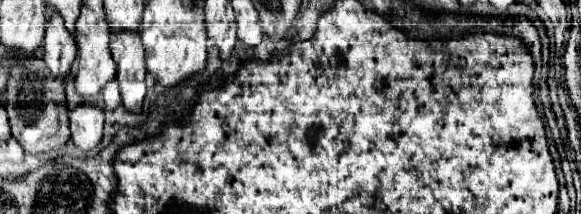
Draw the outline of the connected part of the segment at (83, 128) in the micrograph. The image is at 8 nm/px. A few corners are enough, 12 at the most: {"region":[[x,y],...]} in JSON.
{"region":[[75,106],[71,140],[83,150],[101,142],[105,112]]}

